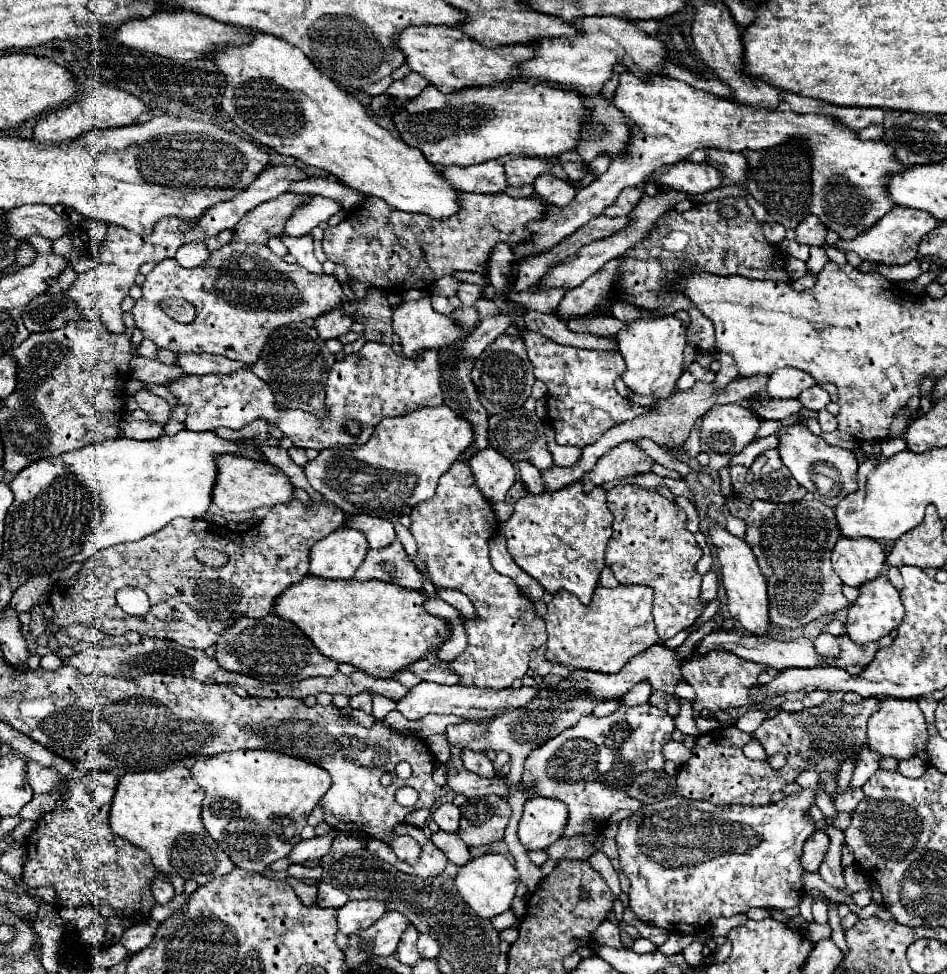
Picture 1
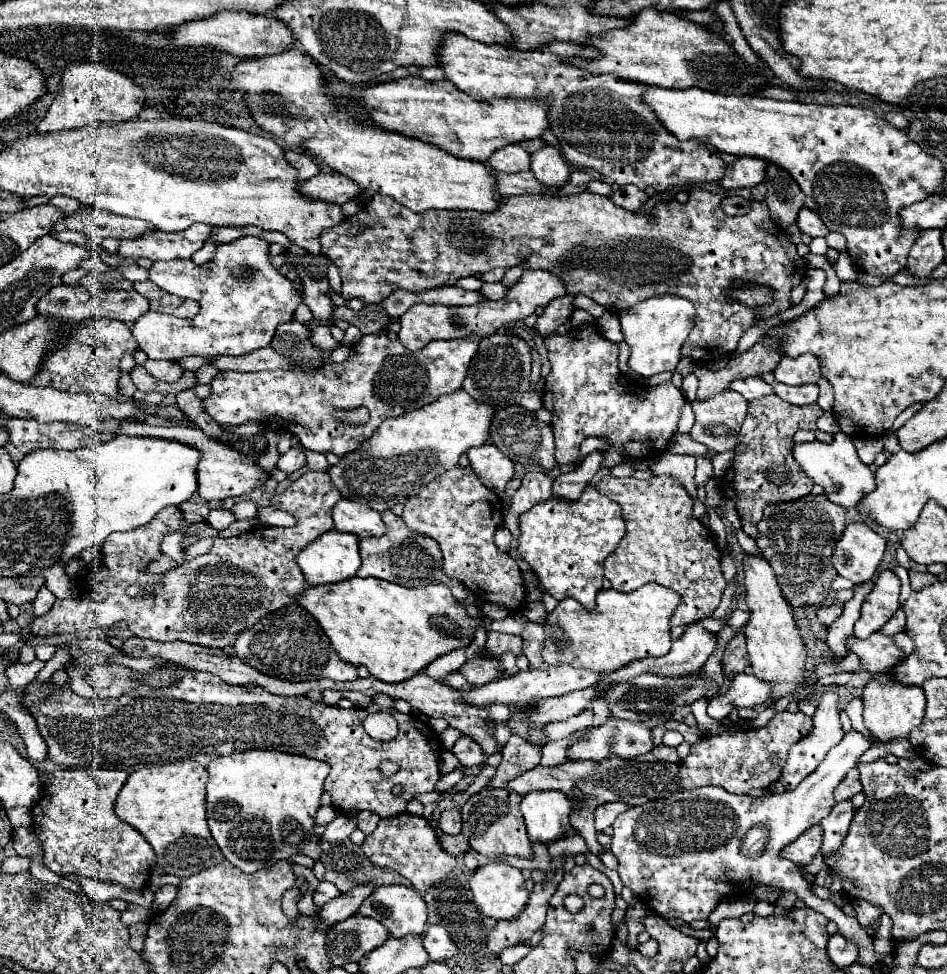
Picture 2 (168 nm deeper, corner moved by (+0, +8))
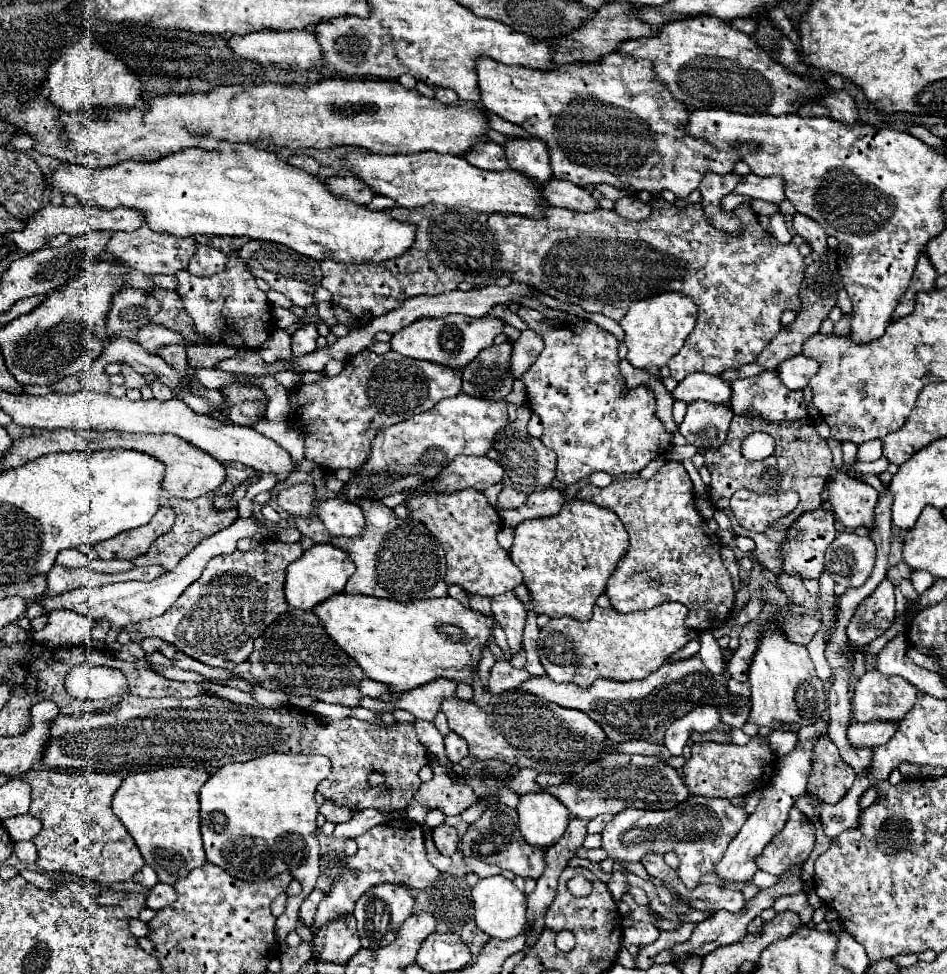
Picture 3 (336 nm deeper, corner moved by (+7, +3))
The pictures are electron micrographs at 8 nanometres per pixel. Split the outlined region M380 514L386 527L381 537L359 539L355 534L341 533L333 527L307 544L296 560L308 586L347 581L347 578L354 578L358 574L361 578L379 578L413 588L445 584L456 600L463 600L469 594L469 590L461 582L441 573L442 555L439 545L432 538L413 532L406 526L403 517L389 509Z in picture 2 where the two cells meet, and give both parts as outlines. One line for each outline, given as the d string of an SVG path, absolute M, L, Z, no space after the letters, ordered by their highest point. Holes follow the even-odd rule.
M391 510L380 512L385 523L386 531L381 537L362 538L359 541L359 553L362 565L358 576L361 578L379 578L401 586L422 588L428 584L445 584L451 589L456 600L463 600L469 590L461 582L441 573L442 555L439 545L429 536L413 532L409 529L403 517L399 517Z
M333 527L325 534L315 538L310 544L307 544L299 552L296 560L308 586L330 585L332 582L342 582L347 581L347 578L354 578L362 565L359 541L359 536L351 533L341 533Z

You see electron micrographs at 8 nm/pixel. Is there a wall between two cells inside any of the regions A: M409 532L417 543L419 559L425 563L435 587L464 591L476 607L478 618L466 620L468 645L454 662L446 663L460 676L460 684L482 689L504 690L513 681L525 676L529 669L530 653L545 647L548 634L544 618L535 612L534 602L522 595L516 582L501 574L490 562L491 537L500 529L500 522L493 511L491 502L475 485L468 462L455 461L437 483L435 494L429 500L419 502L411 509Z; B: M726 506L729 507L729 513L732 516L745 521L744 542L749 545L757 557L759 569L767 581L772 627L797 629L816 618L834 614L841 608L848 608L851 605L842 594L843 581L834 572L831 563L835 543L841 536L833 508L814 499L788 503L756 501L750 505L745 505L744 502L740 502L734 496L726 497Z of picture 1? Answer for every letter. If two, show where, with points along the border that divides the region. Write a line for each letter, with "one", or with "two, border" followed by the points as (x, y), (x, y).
A: one
B: one

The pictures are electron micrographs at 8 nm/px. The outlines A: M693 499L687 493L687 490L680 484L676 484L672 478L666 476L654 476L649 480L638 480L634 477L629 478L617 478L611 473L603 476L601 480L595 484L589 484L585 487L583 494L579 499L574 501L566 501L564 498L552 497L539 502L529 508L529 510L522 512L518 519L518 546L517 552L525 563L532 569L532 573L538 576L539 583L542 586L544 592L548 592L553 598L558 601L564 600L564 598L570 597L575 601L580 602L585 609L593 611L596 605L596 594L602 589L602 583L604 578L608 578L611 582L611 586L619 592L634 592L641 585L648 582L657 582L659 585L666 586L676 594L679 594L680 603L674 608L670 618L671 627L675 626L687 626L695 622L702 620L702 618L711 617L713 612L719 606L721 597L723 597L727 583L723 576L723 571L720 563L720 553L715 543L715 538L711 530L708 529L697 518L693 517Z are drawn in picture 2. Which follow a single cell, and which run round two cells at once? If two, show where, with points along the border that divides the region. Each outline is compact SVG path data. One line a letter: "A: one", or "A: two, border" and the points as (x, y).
A: two, border (595, 485), (619, 506), (625, 526), (622, 538), (602, 562), (604, 577)

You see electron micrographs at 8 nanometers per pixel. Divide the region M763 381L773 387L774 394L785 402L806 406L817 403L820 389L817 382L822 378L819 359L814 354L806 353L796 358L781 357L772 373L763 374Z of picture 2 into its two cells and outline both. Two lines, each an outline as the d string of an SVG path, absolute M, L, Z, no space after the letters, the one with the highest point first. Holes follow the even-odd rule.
M810 353L796 358L781 357L772 375L776 382L789 386L817 383L822 378L819 359Z
M772 373L763 374L763 381L773 387L774 394L785 400L785 402L806 406L817 403L820 389L817 383L802 384L800 386L789 386L782 382L776 382Z

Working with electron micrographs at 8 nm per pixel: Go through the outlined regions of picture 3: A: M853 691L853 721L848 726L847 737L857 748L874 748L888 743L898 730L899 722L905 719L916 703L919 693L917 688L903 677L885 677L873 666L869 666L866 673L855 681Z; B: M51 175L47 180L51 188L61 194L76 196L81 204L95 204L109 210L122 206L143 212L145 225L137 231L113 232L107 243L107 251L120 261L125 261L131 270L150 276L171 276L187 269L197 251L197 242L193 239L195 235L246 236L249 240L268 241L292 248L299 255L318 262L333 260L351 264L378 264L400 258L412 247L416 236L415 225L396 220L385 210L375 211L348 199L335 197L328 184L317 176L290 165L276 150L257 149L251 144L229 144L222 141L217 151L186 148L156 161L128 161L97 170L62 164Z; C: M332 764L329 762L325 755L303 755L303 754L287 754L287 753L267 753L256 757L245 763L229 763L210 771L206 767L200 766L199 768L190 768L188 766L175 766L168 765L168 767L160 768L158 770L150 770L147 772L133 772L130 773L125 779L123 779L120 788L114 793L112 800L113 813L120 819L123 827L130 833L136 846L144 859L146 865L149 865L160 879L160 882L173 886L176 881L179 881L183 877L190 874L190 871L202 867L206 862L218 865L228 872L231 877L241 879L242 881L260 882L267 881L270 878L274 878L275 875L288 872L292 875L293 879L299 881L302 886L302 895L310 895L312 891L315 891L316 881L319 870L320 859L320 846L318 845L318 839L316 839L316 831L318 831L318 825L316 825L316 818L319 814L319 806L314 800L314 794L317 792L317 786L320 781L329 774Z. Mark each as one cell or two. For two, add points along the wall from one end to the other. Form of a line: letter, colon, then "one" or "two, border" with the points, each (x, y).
A: two, border (853, 721), (876, 721), (898, 722)
B: two, border (145, 223), (157, 232), (165, 231), (183, 237), (189, 235), (192, 238)
C: two, border (211, 773), (198, 793), (200, 835), (207, 861)

